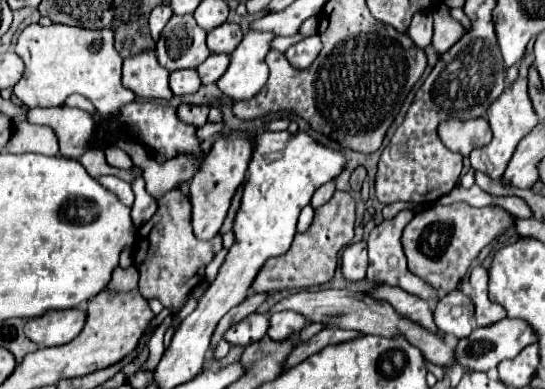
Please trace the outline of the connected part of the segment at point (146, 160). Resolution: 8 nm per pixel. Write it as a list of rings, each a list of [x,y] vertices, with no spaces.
[[[117,139],[117,147],[121,147],[123,151],[127,151],[133,159],[133,163],[137,167],[141,167],[143,171],[143,179],[147,183],[147,191],[157,199],[163,193],[171,191],[177,187],[177,183],[183,181],[191,181],[195,175],[195,159],[193,155],[181,155],[177,159],[171,159],[163,165],[159,165],[155,159],[151,159],[141,145],[137,145],[135,141],[125,139]]]

